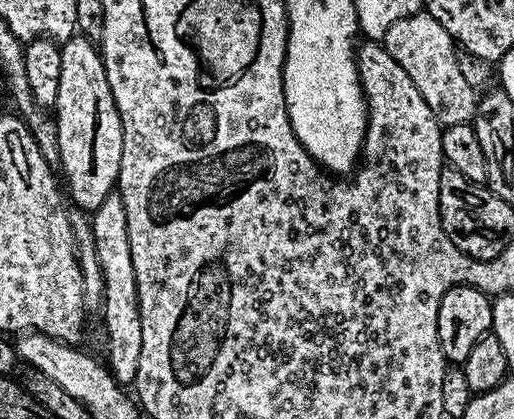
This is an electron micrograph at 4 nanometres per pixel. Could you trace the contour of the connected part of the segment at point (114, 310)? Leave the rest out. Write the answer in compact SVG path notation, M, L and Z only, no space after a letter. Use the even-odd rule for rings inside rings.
M119 192L106 195L102 207L91 210L90 220L104 280L102 314L104 313L104 333L108 336L106 366L121 386L128 387L136 380L138 359L142 355L142 319L138 307L134 259L130 259L130 231L126 231L126 207L122 205Z

